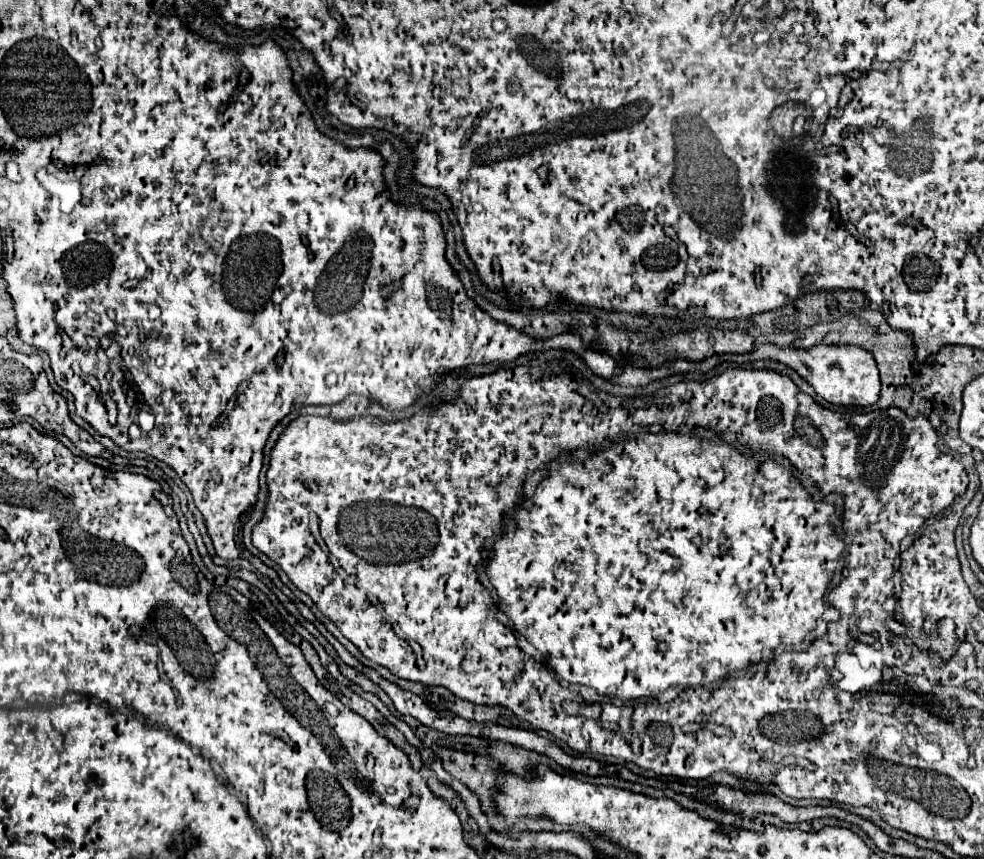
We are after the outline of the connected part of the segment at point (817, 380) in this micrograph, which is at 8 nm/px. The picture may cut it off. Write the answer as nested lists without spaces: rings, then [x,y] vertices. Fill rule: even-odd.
[[[762,344],[752,352],[752,360],[772,358],[776,362],[784,362],[792,366],[806,382],[822,396],[826,402],[832,404],[846,404],[846,406],[868,406],[874,404],[880,396],[880,376],[872,352],[860,346],[812,346],[812,348],[778,348]]]

